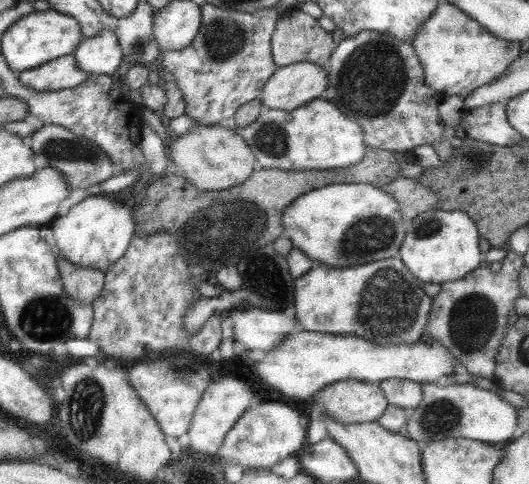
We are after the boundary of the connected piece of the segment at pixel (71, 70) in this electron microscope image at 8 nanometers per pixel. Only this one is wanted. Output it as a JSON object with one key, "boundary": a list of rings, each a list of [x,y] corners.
{"boundary":[[[73,54],[44,63],[19,73],[19,81],[40,93],[73,89],[84,84],[88,73],[82,71]]]}

